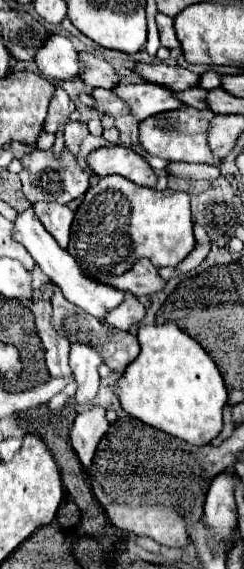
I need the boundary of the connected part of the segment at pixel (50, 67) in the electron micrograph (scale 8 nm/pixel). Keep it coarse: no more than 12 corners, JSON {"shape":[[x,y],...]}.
{"shape":[[49,35],[33,61],[51,79],[77,79],[83,63],[63,35]]}

